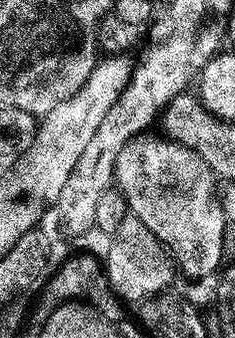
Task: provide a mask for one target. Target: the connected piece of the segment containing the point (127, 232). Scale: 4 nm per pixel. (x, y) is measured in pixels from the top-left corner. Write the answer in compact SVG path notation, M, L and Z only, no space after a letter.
M125 214L109 249L103 255L105 273L109 275L109 283L113 291L121 297L122 301L129 302L137 296L137 292L160 294L170 287L173 280L173 266L175 260L168 251L163 250L163 245L145 228L143 222L135 215Z

